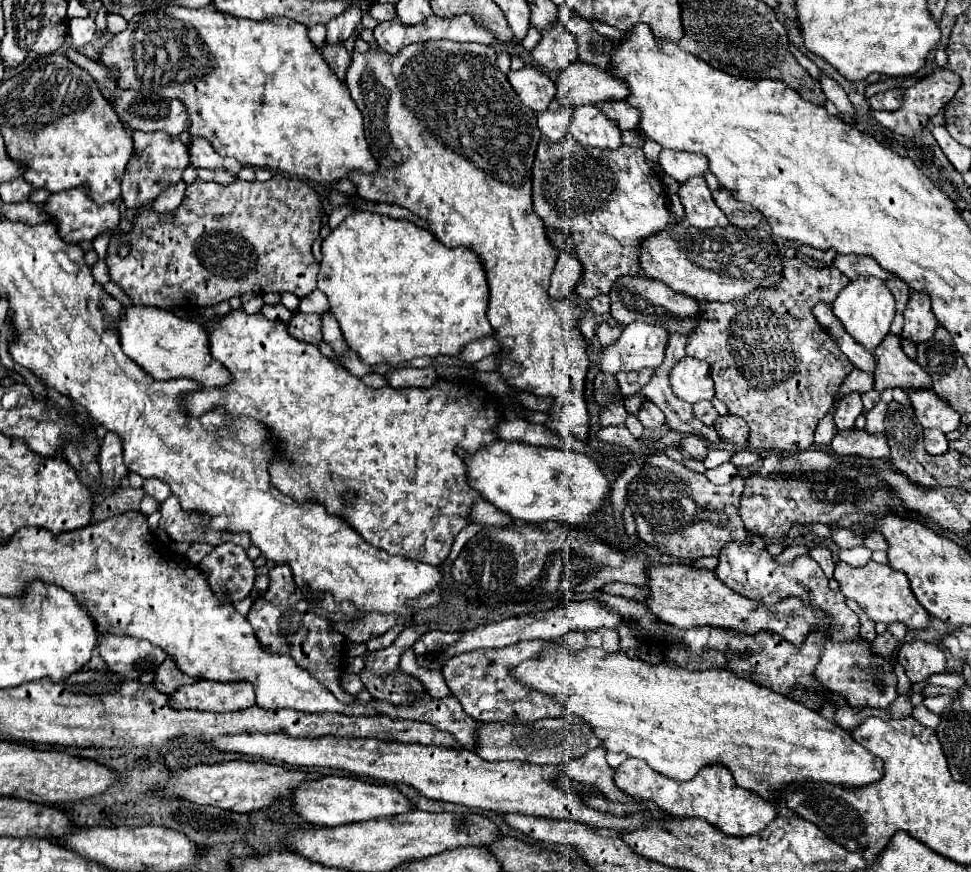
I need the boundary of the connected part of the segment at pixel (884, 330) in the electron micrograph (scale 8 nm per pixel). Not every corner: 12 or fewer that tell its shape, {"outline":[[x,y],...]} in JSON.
{"outline":[[879,278],[849,282],[833,312],[873,352],[889,334],[895,300]]}

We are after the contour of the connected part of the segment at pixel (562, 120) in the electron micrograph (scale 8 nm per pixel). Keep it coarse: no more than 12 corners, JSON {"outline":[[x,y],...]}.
{"outline":[[551,100],[537,126],[551,142],[567,134],[573,108]]}

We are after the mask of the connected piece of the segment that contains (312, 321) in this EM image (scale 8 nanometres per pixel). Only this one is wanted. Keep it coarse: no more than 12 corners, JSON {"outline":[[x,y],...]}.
{"outline":[[297,312],[289,334],[319,346],[321,318]]}

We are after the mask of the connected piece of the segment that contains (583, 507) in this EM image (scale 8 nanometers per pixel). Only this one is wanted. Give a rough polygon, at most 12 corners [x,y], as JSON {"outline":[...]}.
{"outline":[[495,440],[457,452],[513,520],[581,528],[609,480],[569,448]]}

